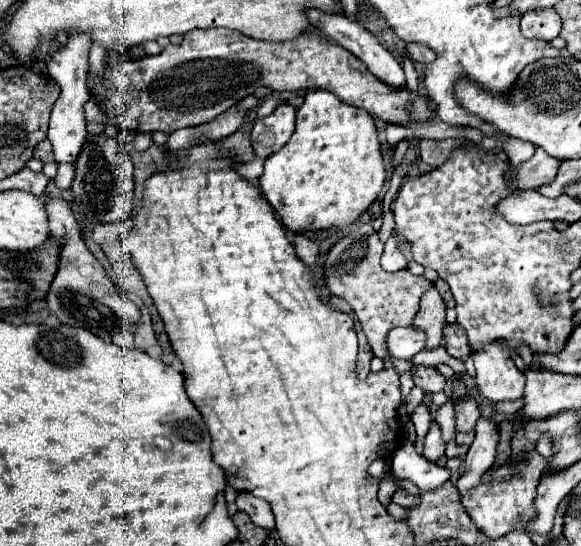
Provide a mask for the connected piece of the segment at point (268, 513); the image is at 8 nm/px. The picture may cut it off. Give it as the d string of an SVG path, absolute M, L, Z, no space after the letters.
M240 492L236 498L236 506L238 506L238 510L246 512L250 516L250 520L256 522L258 526L272 530L272 508L266 500L260 500L260 498L252 496L250 492Z

